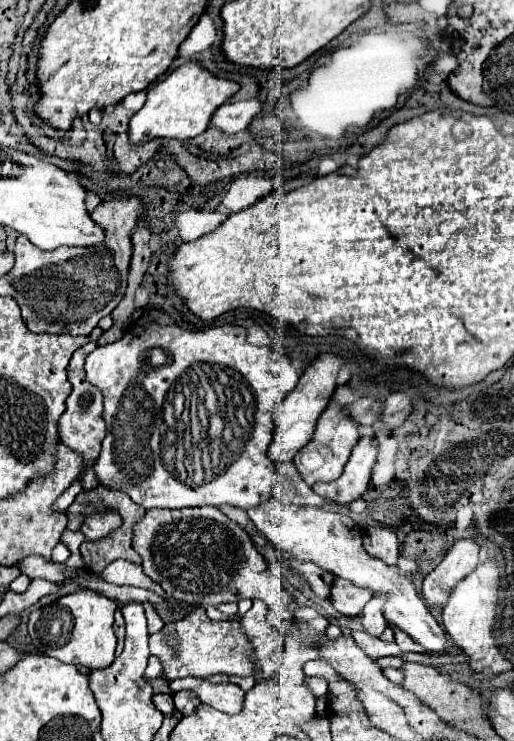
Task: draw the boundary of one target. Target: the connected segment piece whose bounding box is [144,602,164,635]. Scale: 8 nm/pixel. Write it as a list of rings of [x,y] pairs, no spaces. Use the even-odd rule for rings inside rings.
[[[149,602],[144,603],[145,616],[147,619],[147,627],[149,634],[154,634],[160,631],[164,626],[164,622],[158,616],[156,610],[153,608],[152,604]]]

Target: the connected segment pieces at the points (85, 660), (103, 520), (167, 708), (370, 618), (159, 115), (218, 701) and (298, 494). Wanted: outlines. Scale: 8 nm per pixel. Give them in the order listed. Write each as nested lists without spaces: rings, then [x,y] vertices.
[[[78,589],[74,593],[68,593],[68,595],[60,597],[56,603],[62,605],[62,607],[68,607],[72,617],[74,617],[72,639],[66,645],[62,645],[62,647],[46,647],[46,645],[42,645],[42,641],[38,639],[38,633],[36,633],[36,623],[40,621],[42,611],[34,611],[30,615],[30,621],[28,621],[32,645],[40,653],[56,657],[62,663],[84,665],[84,667],[90,667],[90,669],[104,669],[104,667],[108,667],[114,661],[114,651],[116,651],[116,635],[114,635],[114,629],[112,629],[112,625],[114,625],[114,617],[112,615],[116,611],[116,601],[100,595],[94,589]]]
[[[100,513],[100,515],[92,515],[84,521],[82,525],[82,533],[86,535],[88,541],[100,539],[104,535],[108,535],[112,529],[116,529],[120,525],[120,517],[116,513]]]
[[[155,694],[153,703],[163,714],[173,714],[175,710],[173,698],[168,694]]]
[[[378,595],[372,597],[372,601],[368,601],[368,605],[362,611],[362,625],[364,631],[370,633],[372,637],[380,637],[384,627],[386,627],[386,619],[382,613],[382,605],[388,601],[388,595]]]
[[[186,61],[148,91],[146,105],[130,119],[130,139],[132,143],[142,143],[144,139],[154,137],[170,137],[182,141],[198,137],[210,127],[214,111],[224,105],[234,93],[238,93],[238,89],[240,85],[236,81],[216,77],[198,61]]]
[[[186,677],[186,679],[172,681],[170,689],[174,693],[182,689],[190,689],[202,699],[202,703],[222,713],[238,713],[244,701],[244,691],[236,683],[210,683],[210,681],[202,681],[196,677]]]
[[[292,461],[278,465],[278,487],[274,491],[274,497],[282,503],[294,503],[294,505],[312,505],[324,509],[330,509],[330,505],[334,505],[332,501],[312,491],[312,487],[300,477]]]

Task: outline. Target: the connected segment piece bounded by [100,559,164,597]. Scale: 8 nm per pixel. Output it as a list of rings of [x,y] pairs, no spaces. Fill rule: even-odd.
[[[116,559],[112,561],[102,573],[100,577],[104,577],[106,581],[112,581],[116,585],[134,585],[134,587],[144,587],[144,589],[150,589],[158,595],[164,597],[164,591],[158,583],[154,583],[148,575],[144,575],[142,567],[136,565],[136,563],[130,563],[130,561],[124,561],[124,559]]]

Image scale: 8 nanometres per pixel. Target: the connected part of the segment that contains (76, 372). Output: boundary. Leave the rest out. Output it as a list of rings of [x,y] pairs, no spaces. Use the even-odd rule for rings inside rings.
[[[86,343],[84,347],[76,349],[70,363],[68,363],[68,381],[72,383],[72,393],[68,395],[66,399],[66,411],[62,415],[62,421],[60,421],[60,441],[66,443],[70,449],[82,453],[84,457],[84,463],[90,465],[86,477],[84,477],[84,489],[94,489],[98,487],[98,479],[94,477],[94,471],[92,471],[92,463],[94,459],[98,457],[100,453],[100,443],[102,439],[106,437],[106,423],[102,421],[102,395],[98,393],[98,389],[94,389],[90,383],[86,383],[84,379],[84,359],[88,357],[90,351],[96,349],[96,343]]]

